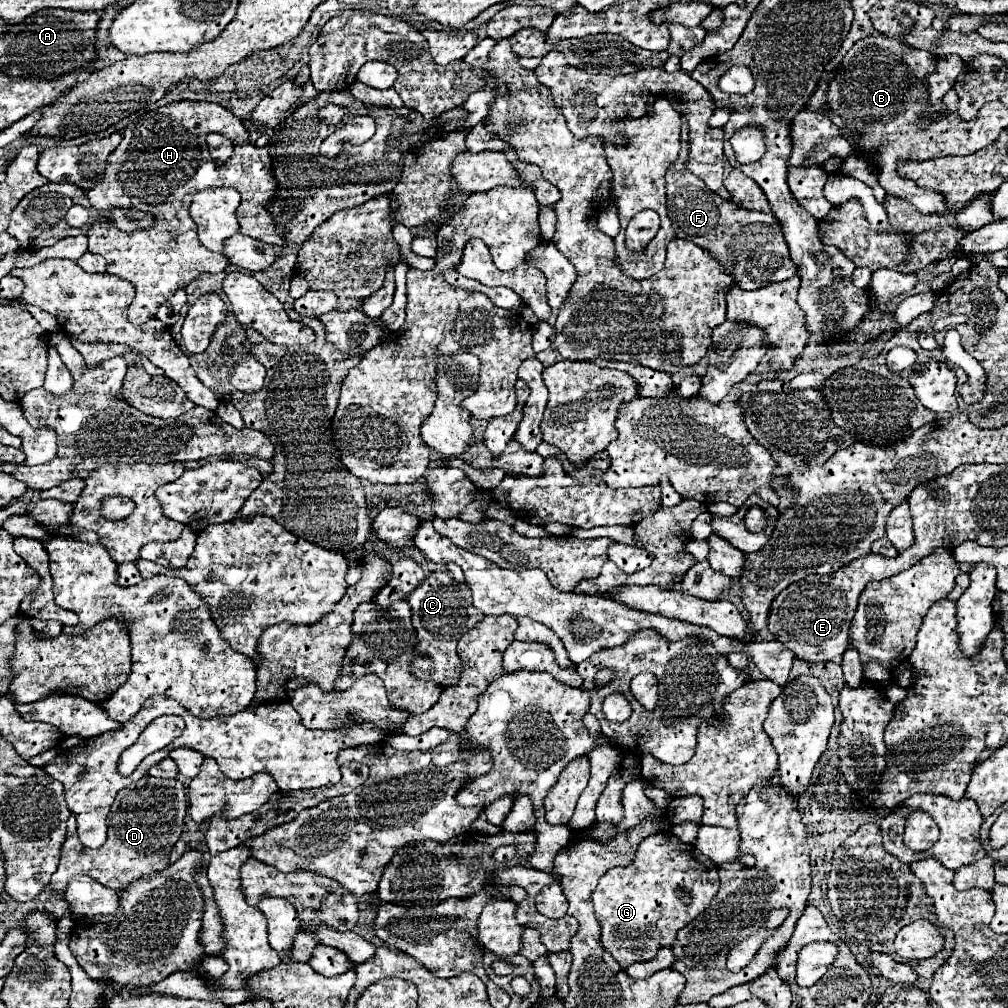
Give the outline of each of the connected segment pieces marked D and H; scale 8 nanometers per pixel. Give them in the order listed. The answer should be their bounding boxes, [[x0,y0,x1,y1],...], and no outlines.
[[45,776,187,918],[87,100,285,324]]

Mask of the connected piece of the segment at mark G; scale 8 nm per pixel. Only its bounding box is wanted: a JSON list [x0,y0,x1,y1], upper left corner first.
[593,832,717,968]

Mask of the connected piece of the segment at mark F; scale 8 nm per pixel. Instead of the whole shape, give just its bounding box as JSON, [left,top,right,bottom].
[667,130,797,290]

